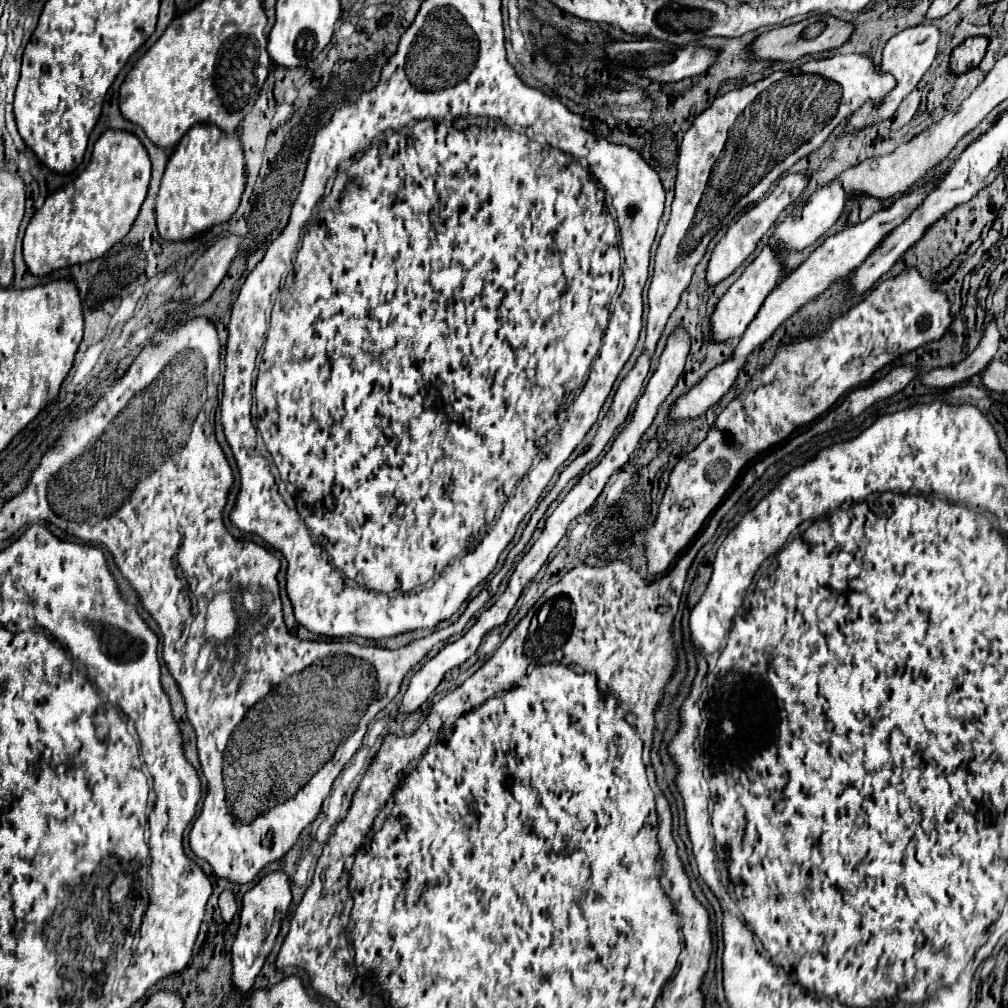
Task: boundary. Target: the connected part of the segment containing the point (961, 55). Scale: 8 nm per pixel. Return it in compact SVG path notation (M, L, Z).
M984 36L966 38L960 46L954 48L954 52L950 56L950 70L960 76L960 74L976 68L986 54L986 46L988 46L988 38L984 38Z

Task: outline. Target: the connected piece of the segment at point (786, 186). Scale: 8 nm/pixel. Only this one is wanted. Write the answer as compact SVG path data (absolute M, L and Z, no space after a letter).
M788 174L788 176L782 176L774 190L764 198L760 200L760 204L756 204L754 208L746 210L728 230L726 234L722 236L722 240L714 246L712 250L712 256L710 256L710 262L708 262L708 268L706 268L706 284L708 286L716 286L720 280L724 280L726 276L730 276L758 246L760 238L772 228L772 224L778 220L778 214L790 204L794 202L802 192L804 188L808 186L808 176L806 174Z

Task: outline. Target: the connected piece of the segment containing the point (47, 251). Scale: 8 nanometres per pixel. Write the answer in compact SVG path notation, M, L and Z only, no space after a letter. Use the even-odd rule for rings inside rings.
M106 130L94 144L92 160L86 170L68 186L60 188L46 198L44 206L32 216L24 234L24 262L34 276L44 276L60 268L92 262L104 256L114 244L118 244L132 228L138 210L146 198L150 184L150 158L142 142L122 130Z

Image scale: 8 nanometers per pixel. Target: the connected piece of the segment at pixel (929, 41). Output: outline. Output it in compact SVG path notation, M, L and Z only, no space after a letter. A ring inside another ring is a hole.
M920 22L916 26L908 26L904 30L900 30L896 36L892 36L886 46L884 46L884 52L882 52L882 70L884 72L890 72L892 76L896 76L898 84L896 88L886 96L884 104L874 110L870 102L864 104L864 108L860 108L850 120L848 120L848 126L846 126L846 132L856 132L856 130L862 130L862 128L868 128L868 126L876 126L878 122L886 120L886 118L892 118L900 106L900 102L916 88L916 84L920 82L920 78L926 74L926 70L932 66L936 54L938 54L938 42L940 42L940 28L934 24L934 22Z

